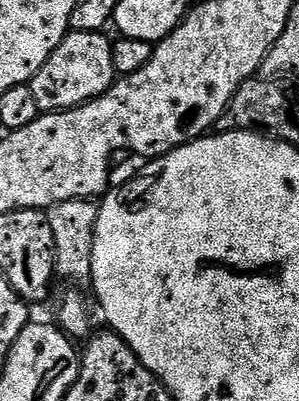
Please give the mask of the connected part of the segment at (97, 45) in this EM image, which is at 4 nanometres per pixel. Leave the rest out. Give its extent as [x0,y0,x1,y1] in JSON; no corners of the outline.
[30,32,118,114]

